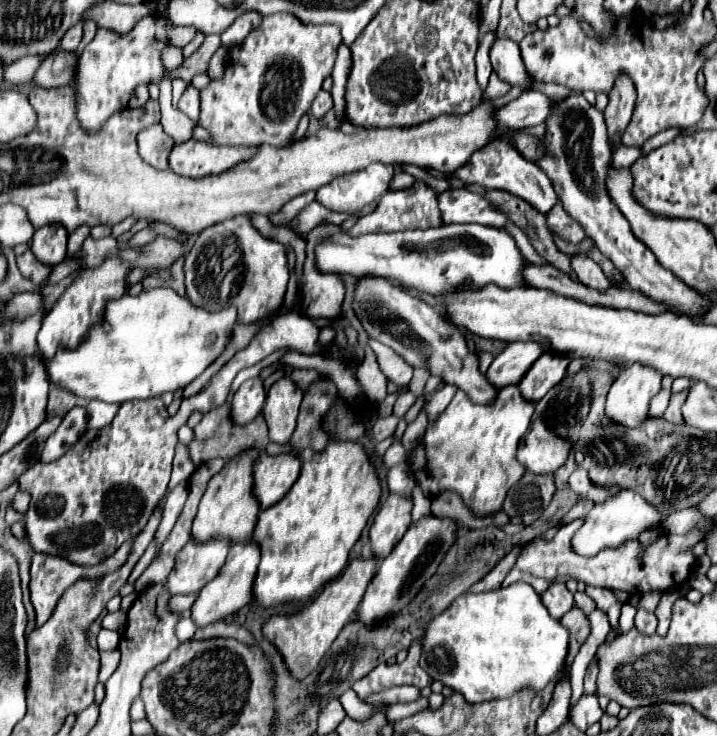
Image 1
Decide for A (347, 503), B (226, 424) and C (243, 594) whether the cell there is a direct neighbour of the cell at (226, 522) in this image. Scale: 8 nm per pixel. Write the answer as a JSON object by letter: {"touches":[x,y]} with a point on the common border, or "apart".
{"A":{"touches":[256,522]},"B":{"touches":[244,450]},"C":{"touches":[241,540]}}

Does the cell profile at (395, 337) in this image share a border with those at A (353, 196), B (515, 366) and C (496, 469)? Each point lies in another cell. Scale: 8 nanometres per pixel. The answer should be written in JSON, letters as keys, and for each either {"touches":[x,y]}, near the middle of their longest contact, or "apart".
{"A":"apart","B":{"touches":[489,381]},"C":{"touches":[474,402]}}

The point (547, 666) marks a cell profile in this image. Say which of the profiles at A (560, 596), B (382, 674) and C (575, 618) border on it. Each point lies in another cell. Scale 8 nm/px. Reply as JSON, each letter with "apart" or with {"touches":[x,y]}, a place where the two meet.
{"A":{"touches":[547,609]},"B":{"touches":[419,663]},"C":{"touches":[568,643]}}

